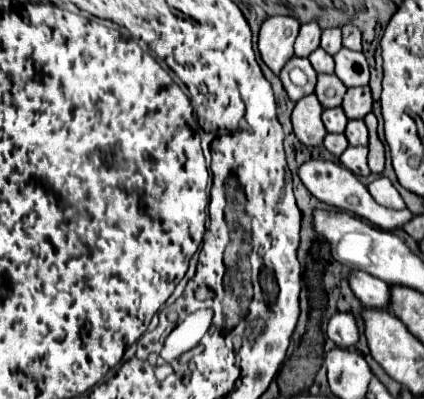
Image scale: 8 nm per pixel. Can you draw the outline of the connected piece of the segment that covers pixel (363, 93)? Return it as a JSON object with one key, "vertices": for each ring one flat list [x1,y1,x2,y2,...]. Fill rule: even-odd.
{"vertices":[[359,86,359,88,349,88,341,108,345,110,347,118,365,118,373,110,373,98,369,86]]}

